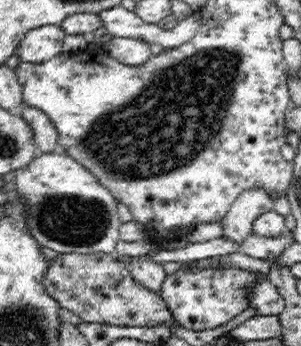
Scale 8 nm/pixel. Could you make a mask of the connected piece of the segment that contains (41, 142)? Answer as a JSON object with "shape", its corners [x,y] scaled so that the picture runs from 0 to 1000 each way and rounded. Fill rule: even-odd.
{"shape":[[[76,303],[73,312],[70,338],[106,364],[110,399],[130,445],[173,439],[196,399],[196,384],[186,364],[173,358],[173,347],[133,315],[93,303]]]}

